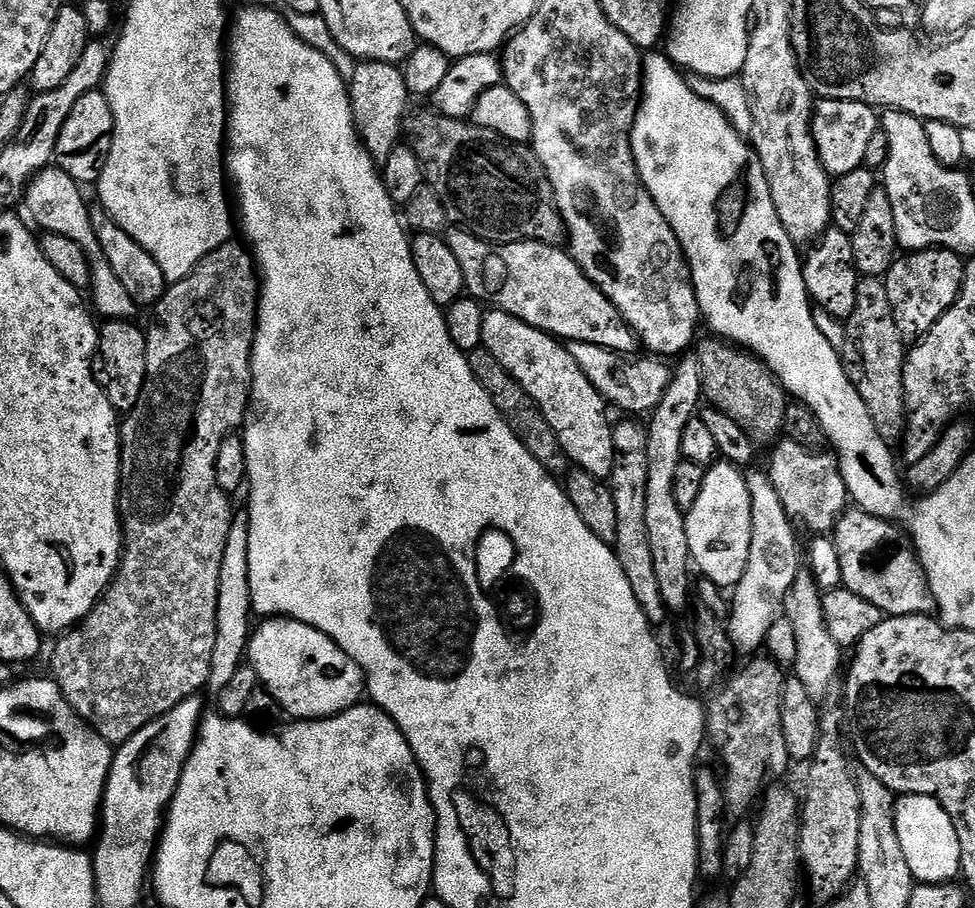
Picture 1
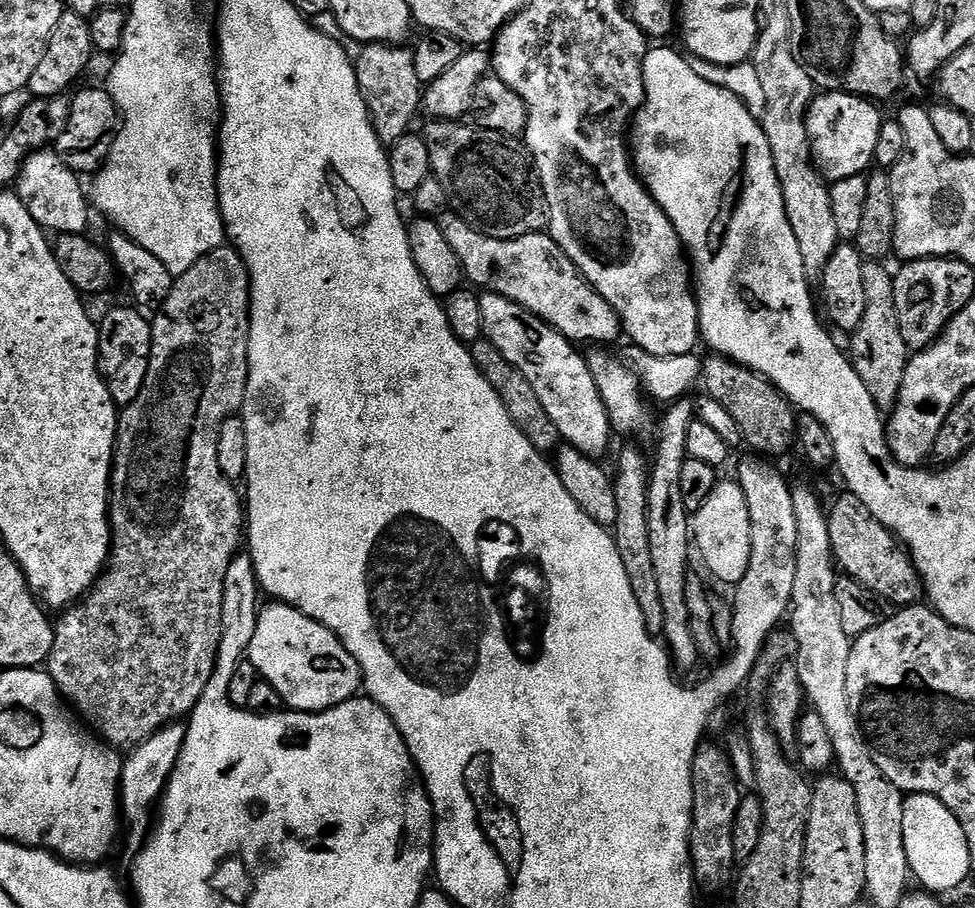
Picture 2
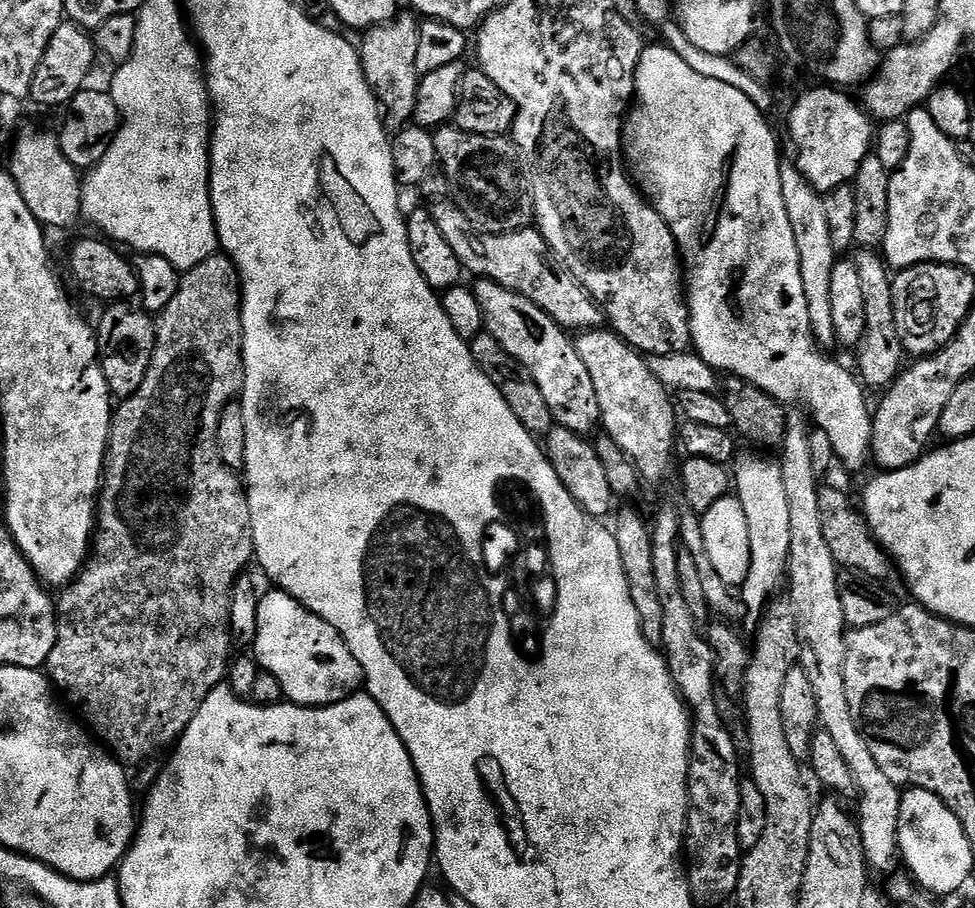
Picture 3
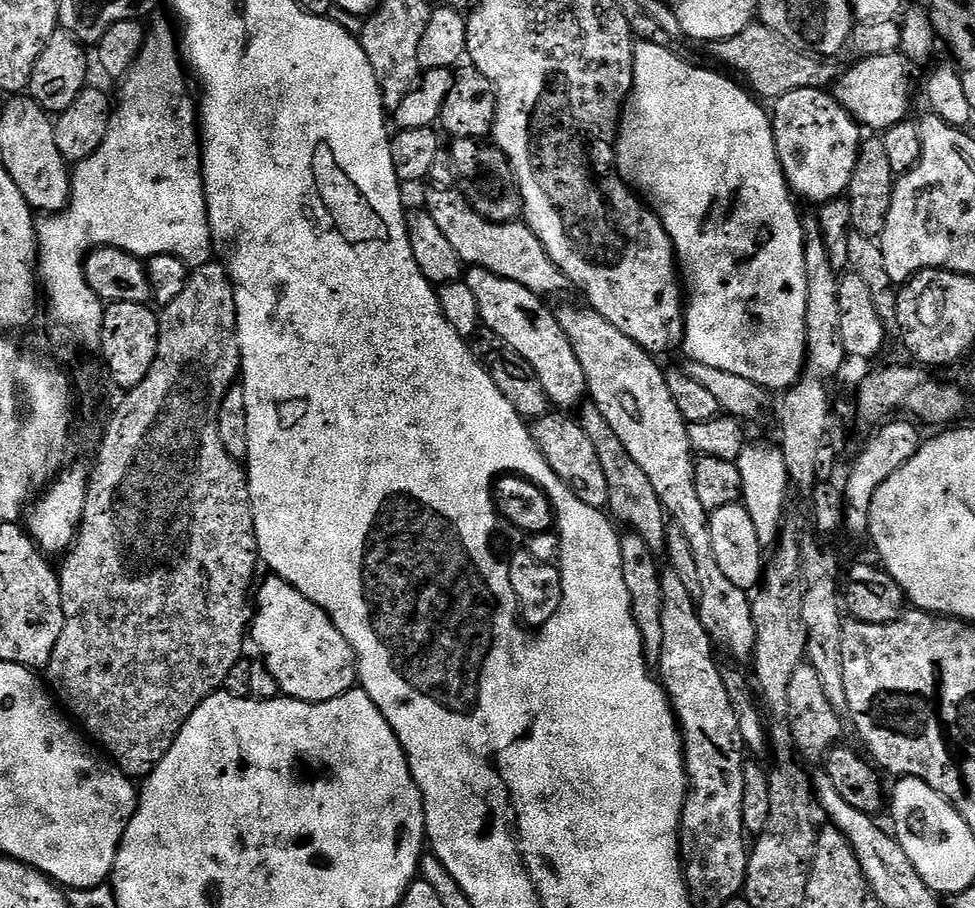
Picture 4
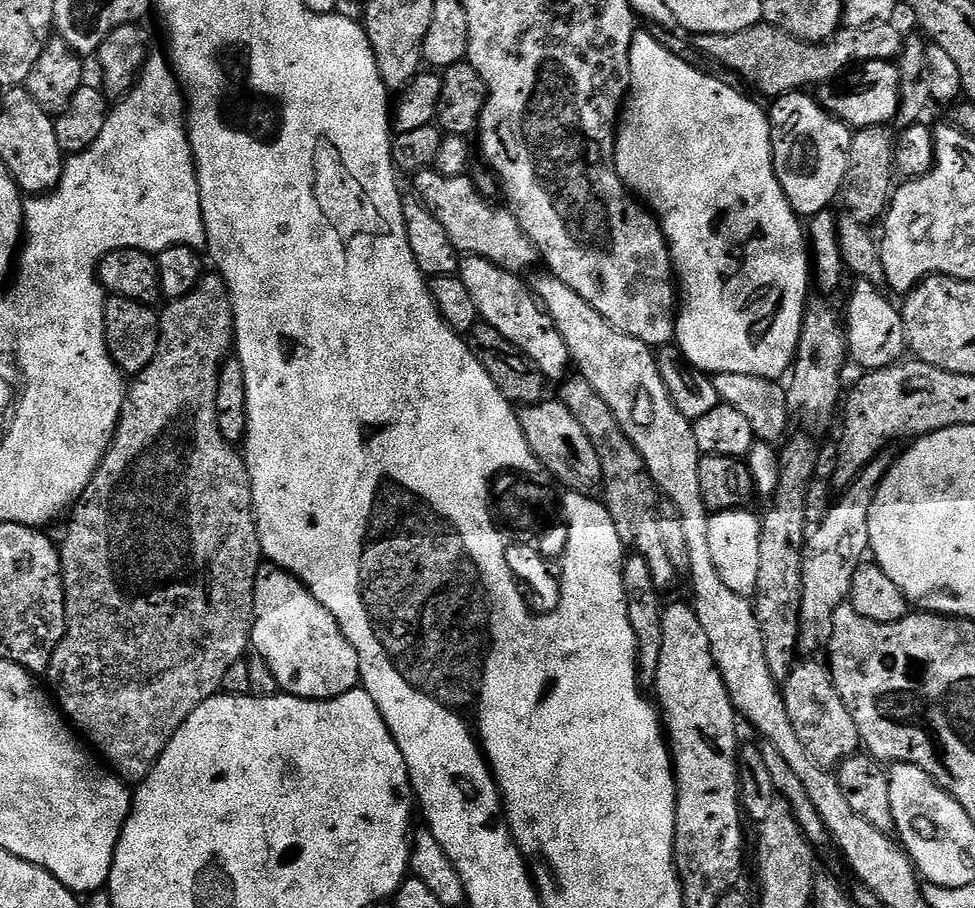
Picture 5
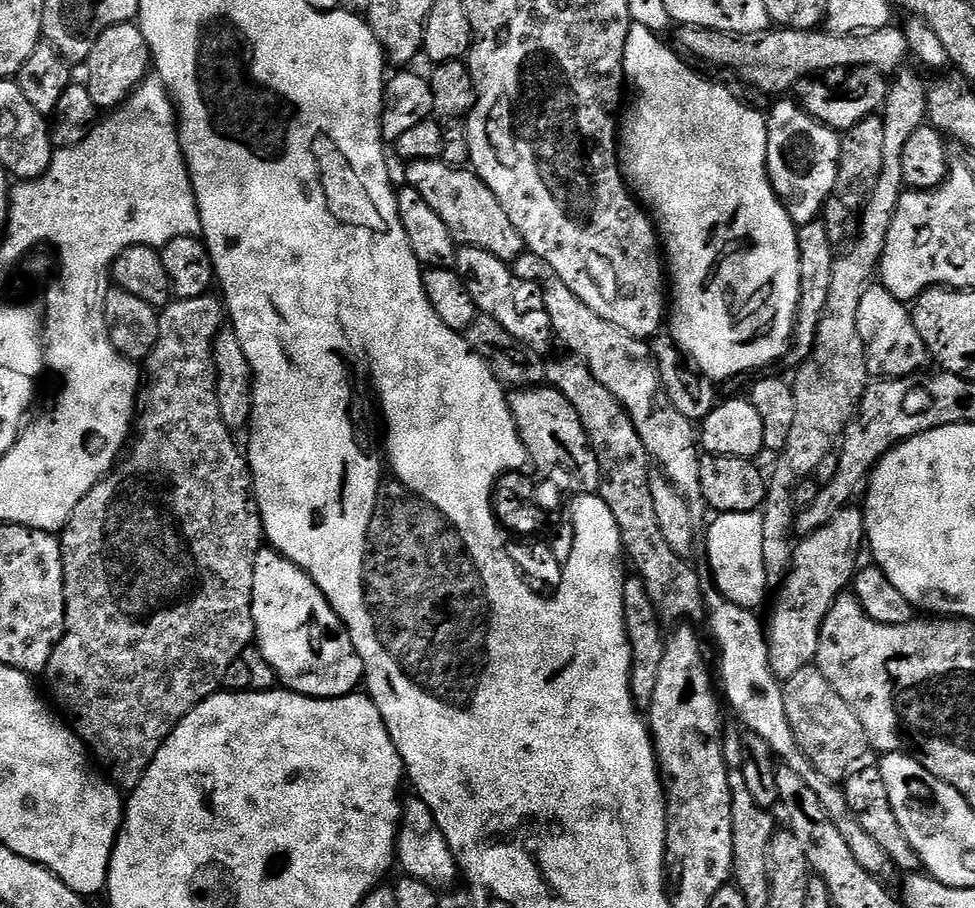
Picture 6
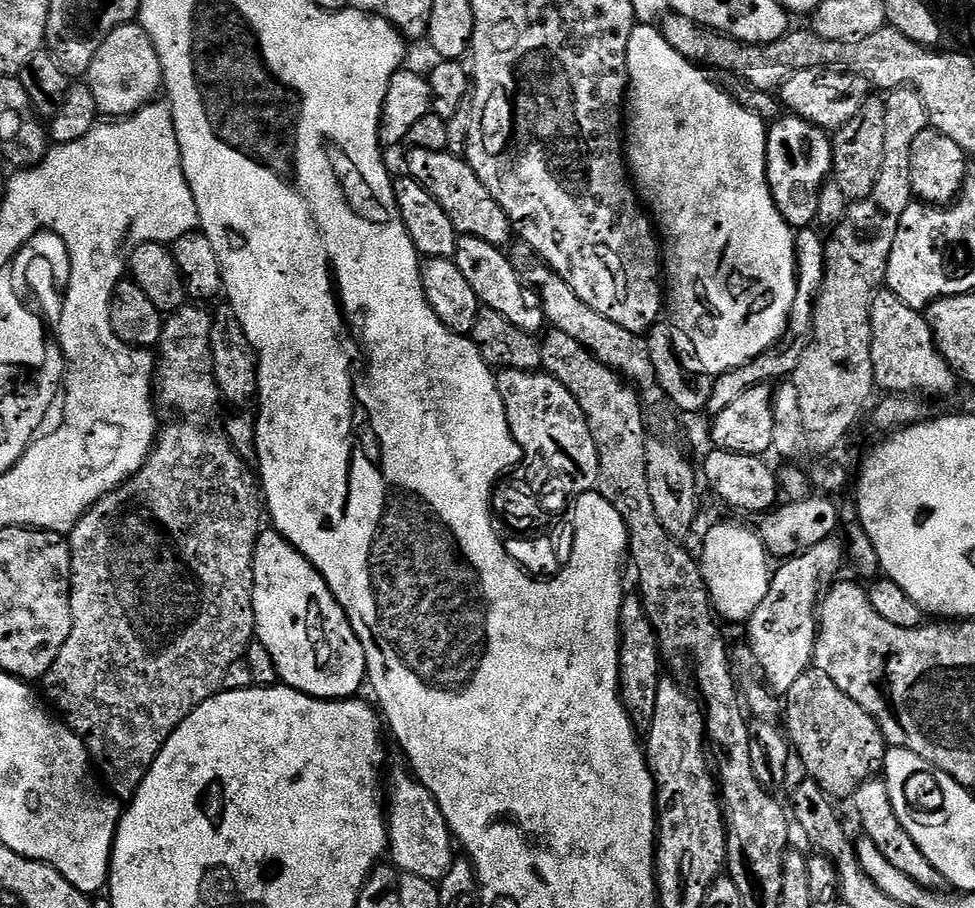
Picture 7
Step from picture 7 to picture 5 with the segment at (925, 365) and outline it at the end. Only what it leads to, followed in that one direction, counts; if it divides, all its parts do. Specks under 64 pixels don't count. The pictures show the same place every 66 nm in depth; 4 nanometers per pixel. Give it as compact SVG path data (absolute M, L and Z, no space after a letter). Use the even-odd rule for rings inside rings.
M857 279L852 293L848 296L848 320L846 316L846 339L848 354L853 361L861 364L861 369L871 370L898 364L909 351L908 334L904 331L904 320L900 308L892 305L880 293L877 285ZM905 351L905 352L904 352Z

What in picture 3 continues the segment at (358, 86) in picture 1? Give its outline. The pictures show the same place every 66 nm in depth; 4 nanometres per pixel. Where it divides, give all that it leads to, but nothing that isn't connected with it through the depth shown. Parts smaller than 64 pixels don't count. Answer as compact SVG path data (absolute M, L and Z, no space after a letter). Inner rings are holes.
M400 12L387 23L367 29L361 35L364 37L358 40L360 65L364 77L383 109L384 127L392 134L399 132L412 120L412 111L416 105L416 95L420 85L415 68L420 36L419 25L413 13Z

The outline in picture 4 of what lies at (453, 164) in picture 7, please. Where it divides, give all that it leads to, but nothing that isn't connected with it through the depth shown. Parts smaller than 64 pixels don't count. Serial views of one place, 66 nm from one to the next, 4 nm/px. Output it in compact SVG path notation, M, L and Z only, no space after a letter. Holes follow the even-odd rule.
M429 187L427 191L426 210L430 218L434 218L435 224L442 229L442 234L466 266L490 270L490 274L498 274L498 278L510 278L510 282L526 286L526 290L541 298L556 296L563 288L569 287L566 274L558 270L550 254L546 254L546 246L538 242L534 230L530 230L527 224L491 224L472 209L464 193L456 188Z

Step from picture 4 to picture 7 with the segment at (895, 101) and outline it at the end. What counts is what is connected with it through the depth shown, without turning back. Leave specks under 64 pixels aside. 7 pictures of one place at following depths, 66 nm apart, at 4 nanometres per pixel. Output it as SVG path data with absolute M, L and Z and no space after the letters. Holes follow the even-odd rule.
M807 68L798 70L786 78L786 82L780 85L778 96L784 99L784 104L793 116L801 116L806 122L825 130L835 130L846 126L862 110L864 103L870 99L870 85L865 76L859 76L857 72L846 72L839 68Z

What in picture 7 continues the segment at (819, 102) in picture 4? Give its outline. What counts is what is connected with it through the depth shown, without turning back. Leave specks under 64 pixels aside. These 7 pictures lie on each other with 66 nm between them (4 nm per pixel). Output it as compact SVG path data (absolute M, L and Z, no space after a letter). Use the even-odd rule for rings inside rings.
M784 114L768 128L766 170L768 189L784 221L793 230L815 225L820 191L832 174L832 136L801 116Z

